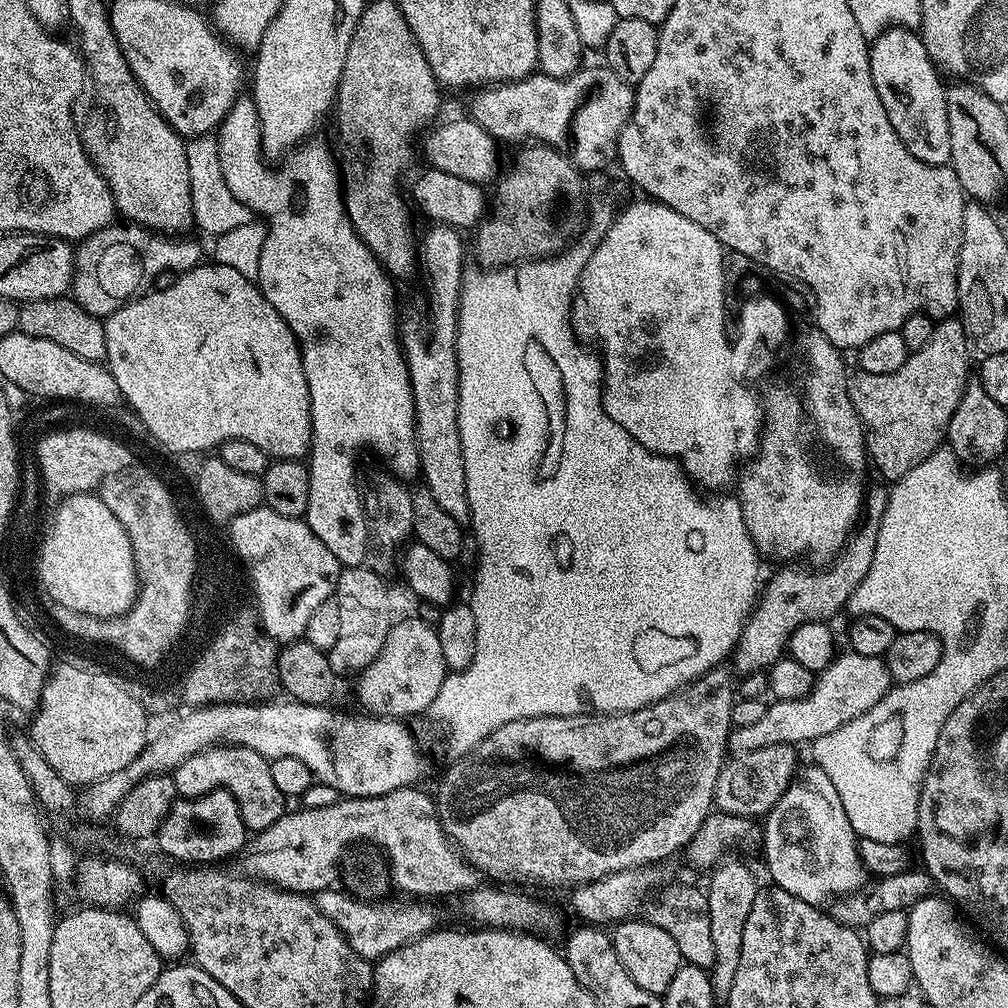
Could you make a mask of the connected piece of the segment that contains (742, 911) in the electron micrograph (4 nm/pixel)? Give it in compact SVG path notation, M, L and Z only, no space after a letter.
M721 859L711 869L706 895L710 910L710 939L714 942L714 962L710 969L712 994L717 1001L727 1001L730 986L734 986L734 974L738 974L738 962L742 958L742 930L746 930L746 914L754 906L758 891L756 876L748 864L740 860Z

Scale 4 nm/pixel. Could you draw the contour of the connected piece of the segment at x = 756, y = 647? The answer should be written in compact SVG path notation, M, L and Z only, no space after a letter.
M887 487L867 489L866 515L859 527L849 536L847 547L829 563L833 563L829 568L816 568L811 572L808 568L784 566L781 567L784 568L781 572L774 573L769 580L767 577L752 614L744 623L740 639L736 641L736 647L730 656L730 660L736 663L737 673L764 672L771 668L775 660L785 655L788 640L799 624L819 620L831 621L831 616L847 605L862 578L866 578L866 570L870 570L870 562L874 560L874 546L878 538L880 519L886 510L888 493Z

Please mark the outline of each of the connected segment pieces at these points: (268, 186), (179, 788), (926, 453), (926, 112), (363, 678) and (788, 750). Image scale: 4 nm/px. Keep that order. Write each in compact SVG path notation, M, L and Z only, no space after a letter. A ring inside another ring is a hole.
M248 94L241 95L232 104L231 110L225 114L224 121L221 122L218 129L218 141L222 175L224 175L230 192L238 202L246 205L253 213L258 214L258 212L261 212L265 216L261 217L268 225L266 242L262 246L262 258L258 258L256 280L258 281L260 293L270 302L270 306L274 306L274 310L278 310L278 314L282 314L282 318L290 326L292 333L296 335L297 340L302 342L304 373L306 374L306 382L310 390L310 410L312 411L312 447L310 455L306 460L308 473L310 474L310 502L308 503L308 511L306 513L308 525L310 530L314 530L314 534L320 539L322 546L326 546L326 550L330 550L330 554L334 554L334 558L340 565L363 565L366 560L366 553L370 548L370 537L368 535L368 527L364 521L362 492L359 487L356 489L356 464L352 461L352 452L356 452L359 448L364 448L369 444L370 447L376 448L377 454L382 459L388 460L390 467L396 468L392 470L394 470L397 477L408 478L404 476L412 475L415 477L420 471L420 455L416 445L416 411L414 410L414 398L412 397L412 387L408 377L408 364L404 361L402 340L398 335L398 320L396 324L396 296L392 293L391 284L393 281L390 279L384 265L376 259L376 255L362 242L362 238L354 230L354 226L346 214L344 197L342 195L342 176L338 168L336 172L336 164L332 161L332 152L326 145L312 144L313 142L305 143L299 150L291 153L292 176L275 176L263 164L265 161L262 159L262 149L260 147L260 119L256 113L256 104L253 102L251 95ZM299 187L302 191L308 192L308 205L305 208L296 208L296 203L300 200Z
M214 744L203 748L172 769L170 775L177 797L186 800L207 796L217 790L229 792L238 802L245 829L252 834L259 834L266 830L266 826L274 826L286 811L286 797L273 781L268 757L237 744Z
M944 318L937 323L934 334L930 334L930 342L917 352L909 352L906 362L902 362L902 367L894 370L894 374L866 374L856 370L848 376L848 397L866 433L866 451L871 467L876 467L888 482L910 474L918 462L930 458L930 454L945 443L948 423L954 418L954 410L958 410L958 402L970 379L968 350L970 339L962 320Z
M893 26L871 41L868 57L878 98L886 106L886 118L890 118L890 126L902 138L906 150L927 164L948 164L950 126L944 97L946 84L940 81L941 73L933 64L923 39L911 28Z
M415 614L409 620L397 619L382 642L381 650L372 662L359 673L360 685L356 692L369 708L369 713L380 718L409 718L427 713L438 698L438 690L446 675L441 643L433 625L422 622Z
M775 744L733 755L718 774L715 807L731 816L767 816L768 811L778 802L778 798L782 798L782 794L790 786L792 777L798 771L796 752L797 749L791 744Z

